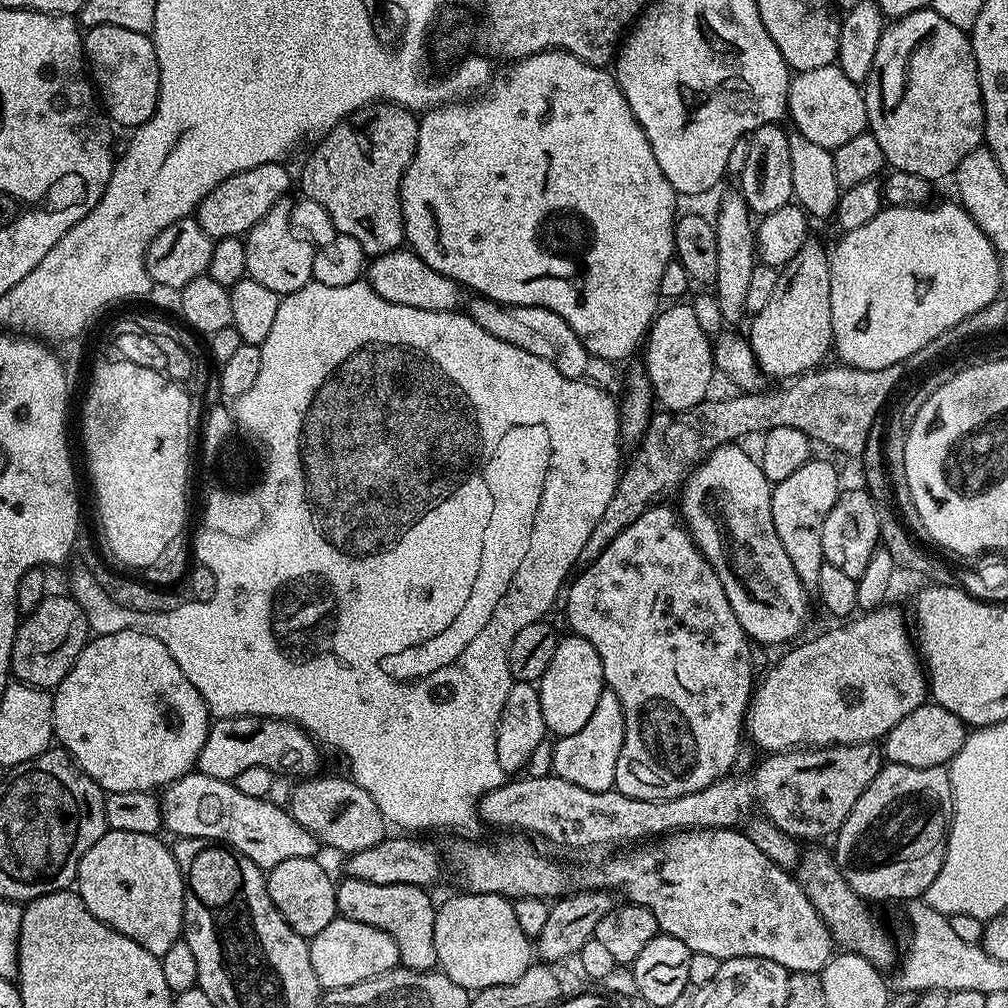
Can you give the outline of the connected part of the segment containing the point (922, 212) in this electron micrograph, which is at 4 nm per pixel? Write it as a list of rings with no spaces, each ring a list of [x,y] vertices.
[[[958,202],[952,204],[929,203],[927,206],[913,206],[910,208],[893,208],[885,206],[880,209],[880,213],[870,222],[858,226],[858,230],[850,230],[843,233],[836,244],[836,249],[831,249],[830,261],[830,314],[833,316],[833,336],[834,352],[841,356],[843,363],[849,368],[861,368],[862,370],[882,370],[886,366],[904,364],[908,362],[915,352],[923,350],[927,344],[932,344],[943,332],[959,329],[960,324],[970,315],[982,310],[984,306],[989,306],[997,297],[1001,295],[1000,287],[1000,262],[1001,257],[996,251],[996,247],[982,234],[978,222],[970,218],[970,214]]]

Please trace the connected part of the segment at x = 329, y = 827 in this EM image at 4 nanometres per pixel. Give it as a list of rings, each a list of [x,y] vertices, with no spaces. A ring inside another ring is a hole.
[[[344,774],[319,776],[297,783],[293,787],[290,811],[298,826],[306,826],[306,830],[310,830],[310,834],[314,834],[314,838],[320,841],[325,849],[337,848],[338,851],[344,852],[343,854],[370,850],[370,846],[386,839],[385,818],[378,810],[374,798],[370,798],[370,794],[362,790],[362,786],[358,786]]]

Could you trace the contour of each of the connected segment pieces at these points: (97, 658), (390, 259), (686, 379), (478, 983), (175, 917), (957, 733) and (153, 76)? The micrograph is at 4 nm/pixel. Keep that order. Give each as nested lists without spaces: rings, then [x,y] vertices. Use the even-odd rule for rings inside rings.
[[[129,630],[122,634],[93,635],[52,698],[55,743],[82,771],[94,778],[105,793],[118,790],[155,793],[188,775],[195,769],[209,727],[210,713],[202,694],[190,686],[190,678],[182,674],[182,666],[174,662],[170,650],[166,650],[156,636],[145,632]]]
[[[407,246],[390,250],[381,256],[371,257],[367,279],[379,296],[398,306],[414,306],[414,310],[427,312],[455,312],[461,307],[461,285],[455,280],[446,278],[446,274],[438,274],[438,270],[430,270],[422,258]]]
[[[672,302],[657,311],[656,319],[652,321],[642,345],[643,352],[642,367],[650,378],[652,395],[661,409],[681,412],[709,399],[708,387],[712,384],[714,373],[714,344],[698,326],[691,303]]]
[[[465,891],[463,895],[450,897],[436,910],[434,950],[439,971],[446,973],[450,982],[458,982],[458,986],[468,989],[472,994],[486,986],[498,986],[522,978],[522,974],[526,974],[534,962],[534,944],[526,934],[522,934],[522,926],[518,926],[518,917],[512,909],[513,901],[506,896],[485,892]]]
[[[111,830],[105,832],[102,838],[98,838],[98,842],[94,842],[94,846],[90,846],[90,850],[86,850],[86,854],[76,871],[74,884],[79,891],[82,902],[86,902],[90,914],[94,914],[100,921],[106,926],[113,928],[118,934],[126,934],[126,938],[130,938],[134,942],[138,942],[138,946],[150,950],[150,954],[162,957],[166,954],[166,950],[170,950],[170,946],[174,946],[176,940],[181,939],[184,930],[184,879],[171,847],[167,843],[164,845],[160,839],[159,835],[126,834],[125,832],[113,832]]]
[[[925,702],[918,706],[918,710],[906,714],[894,730],[890,730],[888,735],[882,740],[882,756],[887,763],[901,764],[902,766],[938,766],[947,765],[962,750],[966,742],[969,729],[958,718],[958,714],[950,714],[942,706],[935,702]]]
[[[94,26],[83,33],[82,39],[86,64],[109,121],[127,130],[146,123],[160,97],[160,71],[152,37],[122,30],[122,26]]]

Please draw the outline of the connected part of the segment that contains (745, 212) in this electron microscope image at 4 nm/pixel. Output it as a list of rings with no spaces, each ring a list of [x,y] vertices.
[[[733,190],[720,204],[714,215],[714,227],[718,238],[718,274],[714,281],[714,295],[721,307],[725,325],[736,326],[746,316],[746,293],[754,266],[758,263],[756,255],[756,234],[754,216],[749,212],[748,204],[739,191]]]

